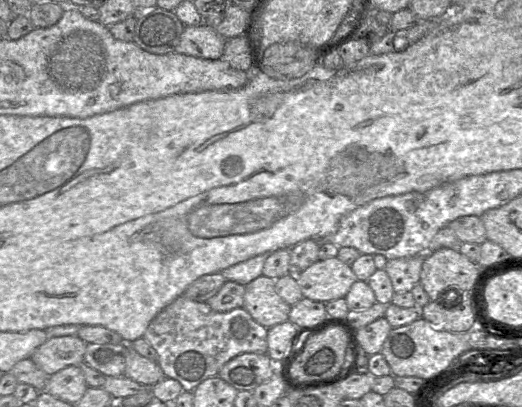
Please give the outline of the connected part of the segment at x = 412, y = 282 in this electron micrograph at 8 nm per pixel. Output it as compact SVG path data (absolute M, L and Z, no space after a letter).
M420 254L413 257L387 260L384 270L392 282L395 293L409 292L415 285L420 283L421 269L425 255Z

